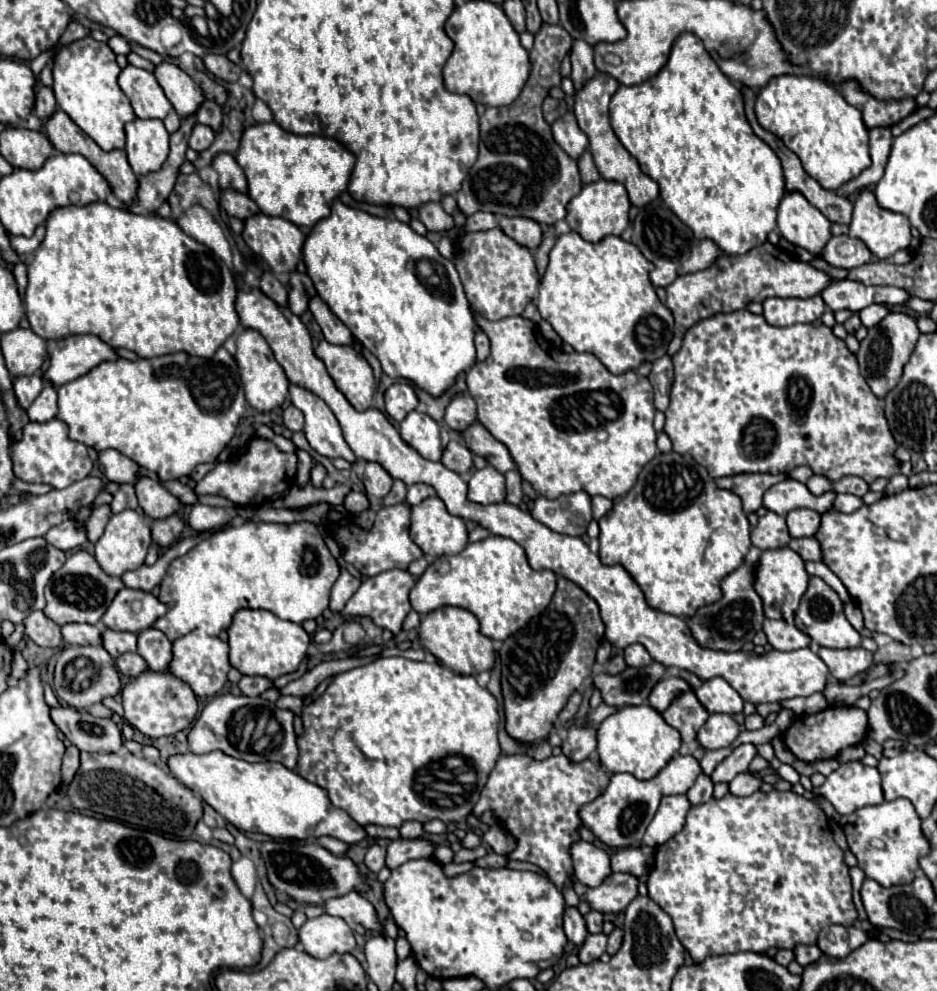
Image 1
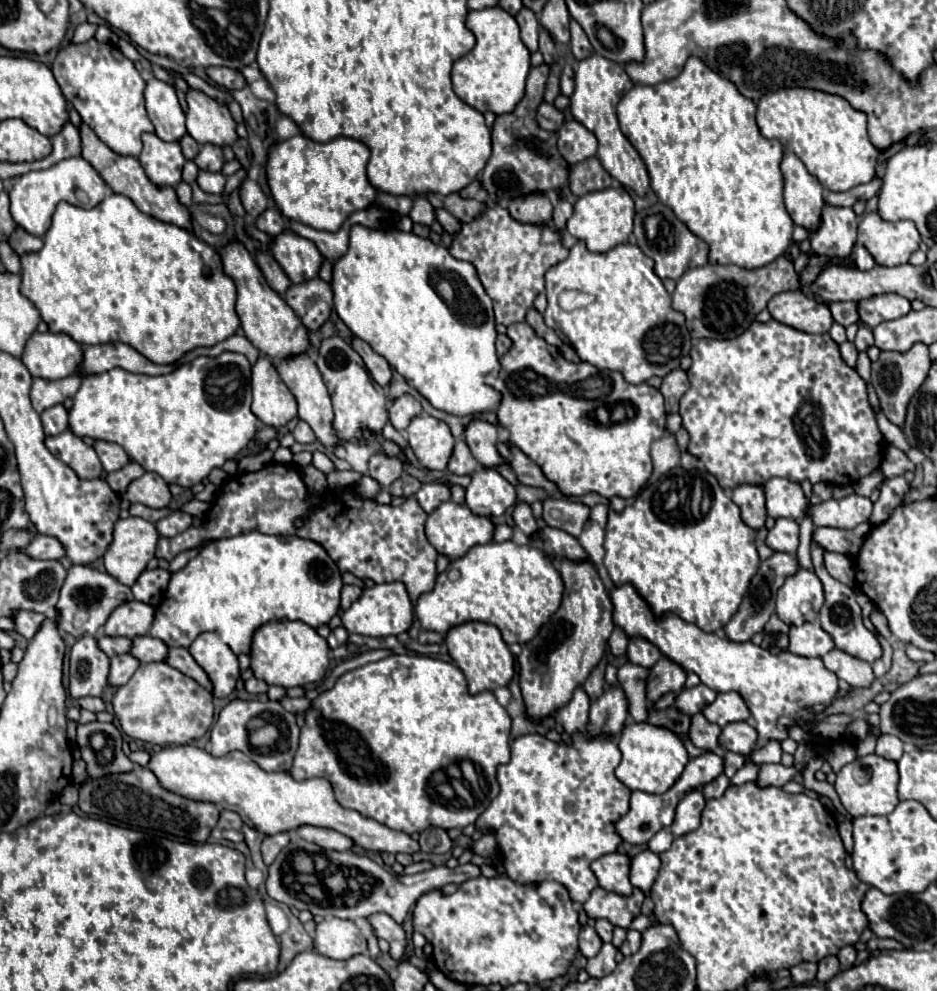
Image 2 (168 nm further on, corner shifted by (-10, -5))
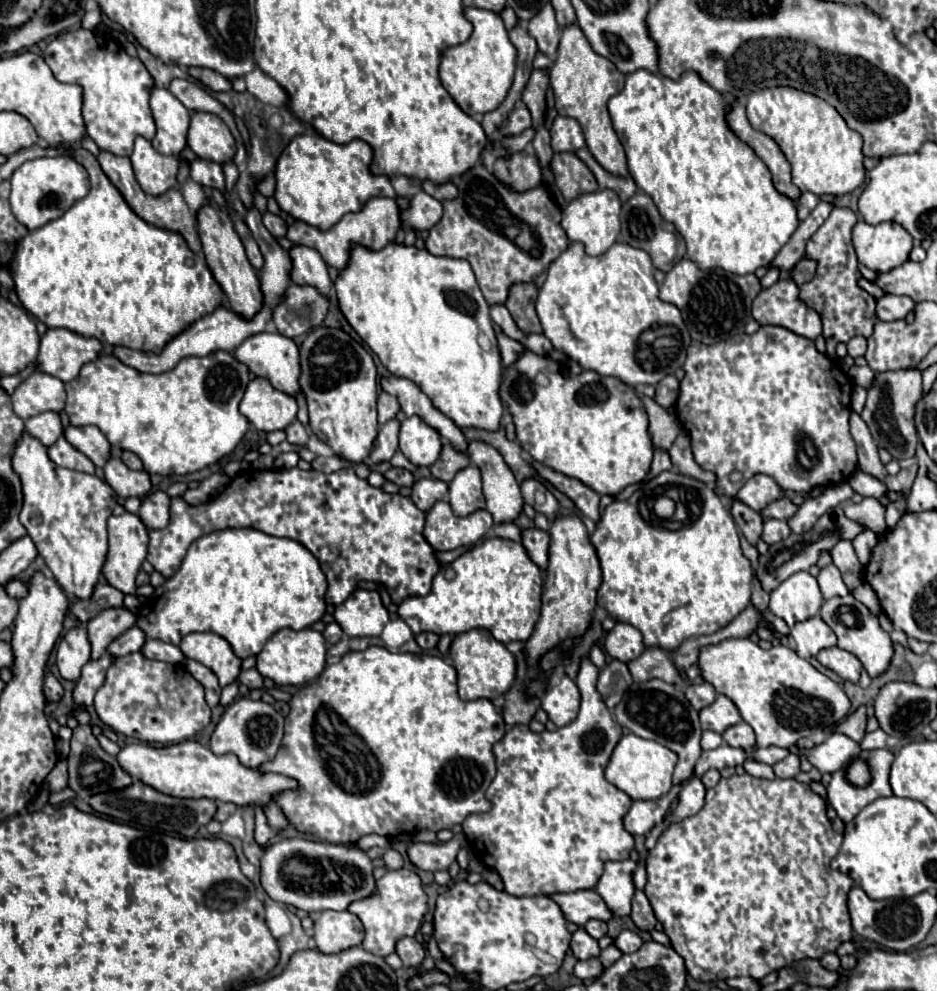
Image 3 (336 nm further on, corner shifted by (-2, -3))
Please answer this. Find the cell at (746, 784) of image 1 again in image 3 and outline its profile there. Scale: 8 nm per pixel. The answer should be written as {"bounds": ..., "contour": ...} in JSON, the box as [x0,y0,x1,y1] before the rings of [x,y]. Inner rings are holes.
{"bounds":[773,753,801,779],"contour":[[[791,753],[789,757],[785,757],[785,759],[779,761],[777,765],[773,765],[773,771],[775,771],[775,775],[781,777],[781,779],[795,777],[795,775],[801,771],[801,769],[799,769],[799,757]]]}

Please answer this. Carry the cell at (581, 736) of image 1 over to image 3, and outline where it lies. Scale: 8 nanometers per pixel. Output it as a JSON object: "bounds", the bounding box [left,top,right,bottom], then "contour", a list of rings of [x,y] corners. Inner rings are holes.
{"bounds":[597,659,633,711],"contour":[[[615,659],[601,669],[597,691],[603,695],[607,707],[613,711],[631,683],[633,683],[633,679],[631,679],[631,671],[629,671],[627,663]]]}

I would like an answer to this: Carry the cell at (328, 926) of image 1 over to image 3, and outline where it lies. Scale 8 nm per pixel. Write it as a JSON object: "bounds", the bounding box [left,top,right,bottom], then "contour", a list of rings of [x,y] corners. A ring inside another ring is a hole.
{"bounds":[313,911,363,953],"contour":[[[321,911],[315,919],[313,939],[321,953],[339,953],[361,945],[363,925],[349,911]]]}

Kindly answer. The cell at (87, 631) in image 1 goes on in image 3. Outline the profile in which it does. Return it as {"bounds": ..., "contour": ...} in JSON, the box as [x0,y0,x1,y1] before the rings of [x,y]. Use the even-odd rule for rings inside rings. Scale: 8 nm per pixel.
{"bounds":[109,627,147,657],"contour":[[[131,627],[109,645],[109,653],[115,655],[115,657],[121,657],[121,655],[129,655],[129,653],[141,651],[145,639],[147,639],[147,635],[139,627]]]}

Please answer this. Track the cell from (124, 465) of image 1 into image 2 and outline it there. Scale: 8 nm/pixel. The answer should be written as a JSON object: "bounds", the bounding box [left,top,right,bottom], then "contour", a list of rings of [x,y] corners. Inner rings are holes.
{"bounds":[95,441,129,473],"contour":[[[95,441],[95,451],[103,463],[103,469],[107,473],[119,471],[119,467],[125,467],[129,463],[127,453],[117,445],[117,443],[107,443],[107,441]]]}

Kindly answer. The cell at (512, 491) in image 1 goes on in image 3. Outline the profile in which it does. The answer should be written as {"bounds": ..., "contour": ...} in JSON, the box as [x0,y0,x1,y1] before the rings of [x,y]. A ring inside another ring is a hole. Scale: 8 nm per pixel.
{"bounds":[523,529,549,571],"contour":[[[527,529],[523,531],[523,547],[531,561],[545,571],[547,569],[547,549],[549,549],[549,535],[539,529]]]}

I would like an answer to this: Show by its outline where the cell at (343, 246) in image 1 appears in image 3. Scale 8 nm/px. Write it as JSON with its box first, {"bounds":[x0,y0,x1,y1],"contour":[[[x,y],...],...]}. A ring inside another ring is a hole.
{"bounds":[335,243,503,431],"contour":[[[389,243],[381,251],[353,247],[347,269],[335,281],[339,307],[349,325],[373,349],[391,375],[413,381],[433,405],[451,417],[459,427],[497,431],[503,403],[499,397],[501,357],[489,305],[473,277],[471,265],[463,259],[435,257],[417,247]]]}

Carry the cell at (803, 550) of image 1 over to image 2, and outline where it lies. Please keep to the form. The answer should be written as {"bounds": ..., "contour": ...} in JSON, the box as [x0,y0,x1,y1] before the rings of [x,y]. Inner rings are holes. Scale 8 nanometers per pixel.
{"bounds":[823,551,855,587],"contour":[[[825,551],[823,559],[825,559],[825,569],[831,577],[835,577],[837,581],[841,581],[849,587],[855,585],[855,565],[851,563],[851,559],[847,555]]]}

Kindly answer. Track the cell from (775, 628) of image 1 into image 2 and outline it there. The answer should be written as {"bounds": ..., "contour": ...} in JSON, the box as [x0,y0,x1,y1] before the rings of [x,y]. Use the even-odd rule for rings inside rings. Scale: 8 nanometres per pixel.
{"bounds":[789,623,835,657],"contour":[[[803,623],[801,627],[789,627],[789,651],[803,657],[823,657],[827,651],[835,647],[833,639],[819,627],[819,623]]]}

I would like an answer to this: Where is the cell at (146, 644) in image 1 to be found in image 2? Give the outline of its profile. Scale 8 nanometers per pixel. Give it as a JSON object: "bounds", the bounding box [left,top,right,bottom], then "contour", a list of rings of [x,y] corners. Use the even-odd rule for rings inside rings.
{"bounds":[165,647,211,691],"contour":[[[171,647],[165,663],[167,663],[169,667],[175,667],[177,671],[183,671],[183,675],[195,679],[197,683],[201,683],[205,689],[211,691],[211,683],[209,683],[205,671],[195,663],[195,659],[189,655],[187,649],[183,649],[183,647]]]}

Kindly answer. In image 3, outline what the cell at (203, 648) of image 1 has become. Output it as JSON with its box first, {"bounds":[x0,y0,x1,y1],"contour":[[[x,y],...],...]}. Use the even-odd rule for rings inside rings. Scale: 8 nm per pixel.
{"bounds":[179,633,241,687],"contour":[[[189,633],[181,639],[179,649],[187,659],[195,659],[209,667],[219,677],[221,687],[237,681],[241,673],[241,659],[217,633]]]}

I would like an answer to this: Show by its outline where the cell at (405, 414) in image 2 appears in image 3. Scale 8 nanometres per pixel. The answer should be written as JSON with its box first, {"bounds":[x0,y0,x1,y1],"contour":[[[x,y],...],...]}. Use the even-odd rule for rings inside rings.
{"bounds":[377,391,399,423],"contour":[[[381,391],[379,397],[377,397],[377,409],[379,409],[379,423],[387,423],[389,419],[393,419],[397,413],[399,413],[399,403],[395,397],[391,397],[389,393]]]}

